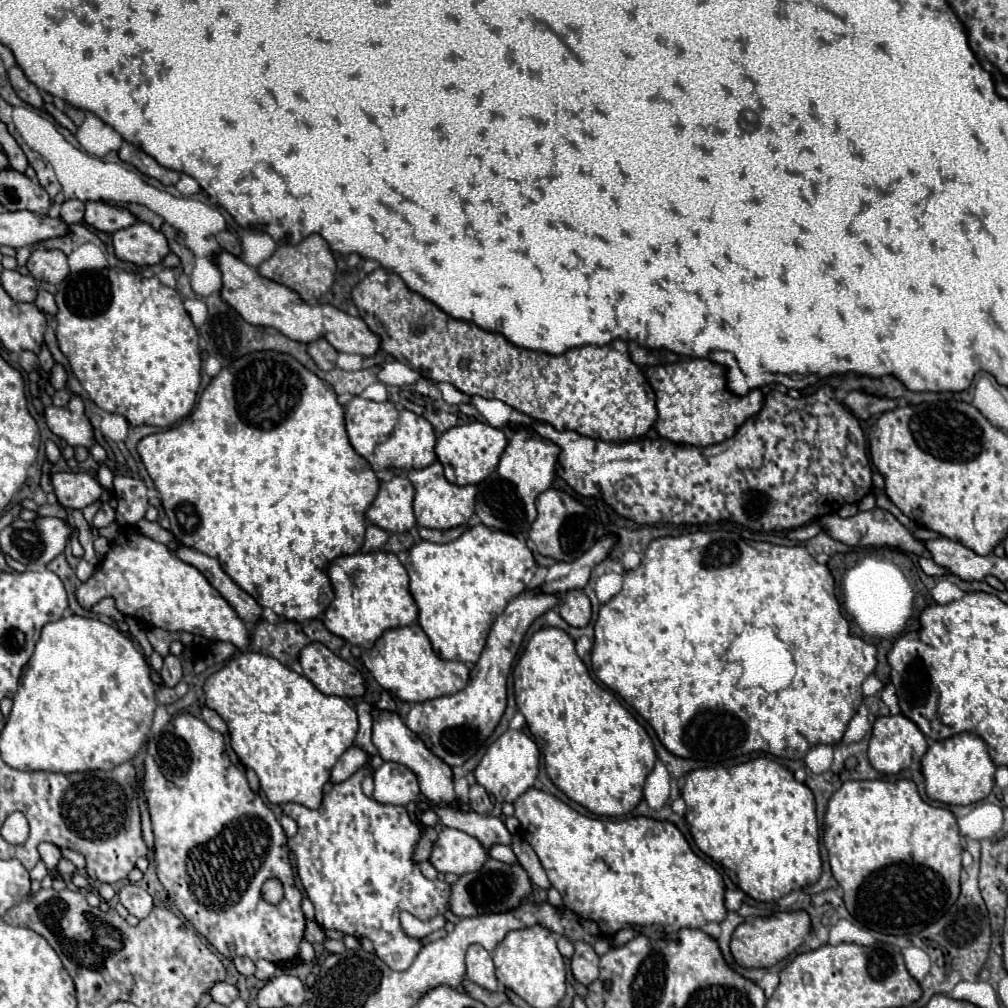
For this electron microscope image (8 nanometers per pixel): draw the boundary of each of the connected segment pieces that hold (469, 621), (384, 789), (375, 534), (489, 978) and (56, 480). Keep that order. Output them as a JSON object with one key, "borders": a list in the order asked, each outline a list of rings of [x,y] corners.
{"borders":[[[[484,524],[468,528],[448,544],[424,540],[414,544],[406,560],[410,592],[418,606],[418,622],[430,638],[434,652],[444,660],[476,662],[492,622],[504,612],[510,600],[530,588],[536,568],[524,540],[490,530]]],[[[384,762],[374,770],[374,800],[380,804],[406,806],[420,796],[416,776],[396,762]]],[[[368,524],[366,528],[366,540],[364,540],[364,546],[362,546],[362,552],[376,552],[376,550],[382,550],[384,544],[388,542],[388,532],[374,526],[374,524]]],[[[472,944],[468,948],[466,954],[466,978],[490,992],[494,992],[498,988],[498,980],[494,976],[494,964],[492,964],[492,956],[480,946],[480,944]]],[[[82,472],[52,474],[52,486],[58,504],[68,510],[82,510],[88,504],[96,502],[102,494],[102,486],[98,484],[98,480]]]]}

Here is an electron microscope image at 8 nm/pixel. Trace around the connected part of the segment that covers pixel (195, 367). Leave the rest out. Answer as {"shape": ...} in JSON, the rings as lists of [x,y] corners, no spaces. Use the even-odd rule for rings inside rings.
{"shape":[[[104,268],[104,270],[92,270],[92,272],[78,272],[78,274],[70,274],[66,276],[60,284],[58,284],[58,292],[56,292],[56,306],[58,306],[58,328],[56,328],[56,336],[58,336],[58,344],[62,354],[68,358],[70,368],[74,372],[74,376],[80,380],[80,384],[84,386],[84,390],[88,392],[88,396],[94,400],[94,404],[98,408],[102,408],[104,412],[110,414],[118,414],[124,416],[128,420],[130,426],[142,426],[142,424],[150,424],[150,426],[160,426],[160,428],[170,428],[176,422],[180,422],[182,418],[186,418],[196,402],[196,394],[200,388],[200,370],[202,370],[202,358],[200,358],[200,350],[198,350],[198,332],[188,316],[188,312],[182,306],[182,298],[178,294],[178,290],[164,286],[156,276],[152,278],[144,278],[142,274],[134,274],[134,272],[114,272],[112,268]]]}

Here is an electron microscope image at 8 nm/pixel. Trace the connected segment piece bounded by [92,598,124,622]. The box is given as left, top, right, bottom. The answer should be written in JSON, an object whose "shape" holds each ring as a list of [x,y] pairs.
{"shape":[[[112,598],[100,600],[92,610],[94,610],[96,614],[104,614],[104,616],[110,616],[110,618],[114,618],[114,620],[122,620],[122,622],[124,622],[124,614],[120,614],[120,612],[114,608],[114,600],[112,600]]]}

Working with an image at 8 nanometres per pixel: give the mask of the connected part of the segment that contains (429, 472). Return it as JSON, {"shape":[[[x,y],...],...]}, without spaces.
{"shape":[[[434,462],[426,468],[420,470],[410,470],[408,480],[414,484],[414,516],[418,526],[424,528],[434,528],[434,530],[448,530],[456,528],[468,522],[468,518],[474,514],[474,496],[476,496],[476,486],[456,486],[450,484],[444,478],[442,464]]]}

